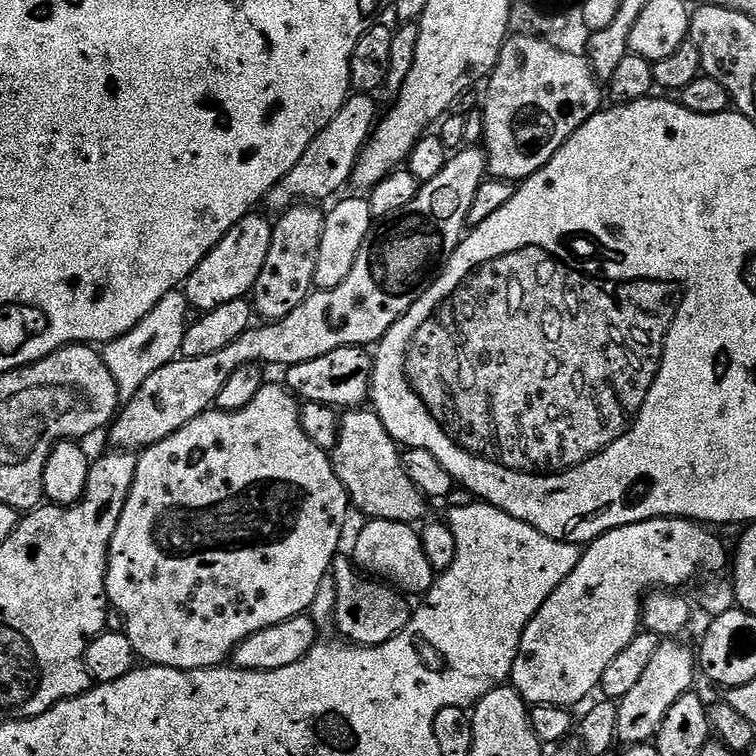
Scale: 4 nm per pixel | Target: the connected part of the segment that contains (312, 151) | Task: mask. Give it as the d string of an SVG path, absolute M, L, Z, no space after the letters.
M368 94L349 95L342 110L338 110L338 114L330 118L327 126L314 138L314 142L306 146L306 154L298 158L298 166L294 166L294 170L282 177L268 193L266 204L273 208L274 213L281 214L287 211L294 202L320 202L316 200L328 199L331 201L337 195L335 192L344 183L347 185L351 181L360 152L378 123L376 104L372 100L375 99Z

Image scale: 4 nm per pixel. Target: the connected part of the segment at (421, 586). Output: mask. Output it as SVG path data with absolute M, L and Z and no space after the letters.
M368 520L365 525L356 536L355 567L387 582L401 593L427 594L434 583L434 573L430 566L430 558L426 558L426 550L422 550L420 532L413 525L402 522Z

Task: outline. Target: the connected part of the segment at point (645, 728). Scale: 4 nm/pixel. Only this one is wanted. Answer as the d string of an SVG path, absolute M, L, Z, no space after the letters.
M661 639L653 660L642 674L642 679L634 685L634 690L626 694L626 698L618 701L616 709L616 738L621 745L647 744L662 726L666 714L670 714L670 706L678 702L687 692L693 691L696 676L698 677L698 656L679 639Z

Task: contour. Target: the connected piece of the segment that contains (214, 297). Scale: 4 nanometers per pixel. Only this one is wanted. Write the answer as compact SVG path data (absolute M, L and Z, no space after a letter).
M249 214L230 229L206 254L206 258L189 274L182 291L193 309L200 308L201 313L213 312L218 306L226 306L226 302L245 299L258 282L258 274L262 274L262 266L266 262L266 254L270 254L272 245L273 221L264 216Z

